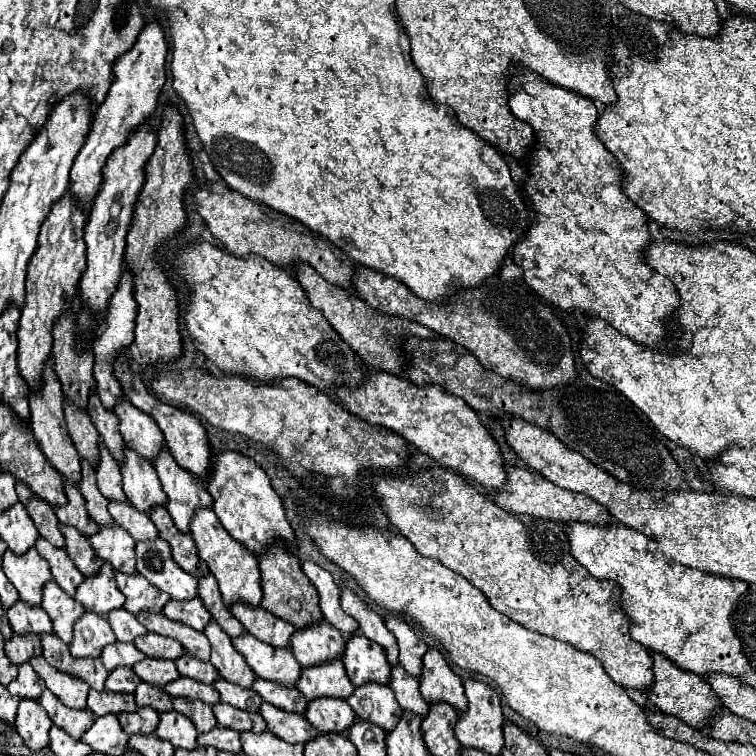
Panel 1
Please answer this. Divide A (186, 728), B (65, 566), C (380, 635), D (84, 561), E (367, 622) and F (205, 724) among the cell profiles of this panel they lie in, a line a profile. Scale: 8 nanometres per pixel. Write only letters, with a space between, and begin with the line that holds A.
A
B
C E
D
F

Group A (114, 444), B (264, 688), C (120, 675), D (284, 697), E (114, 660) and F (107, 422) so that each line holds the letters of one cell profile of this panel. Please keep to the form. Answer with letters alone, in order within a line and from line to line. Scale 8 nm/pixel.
A F
B D
C
E

